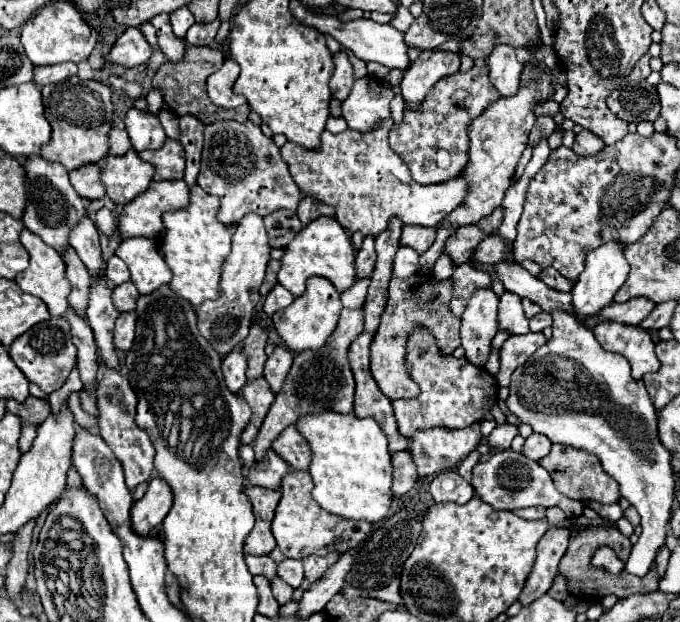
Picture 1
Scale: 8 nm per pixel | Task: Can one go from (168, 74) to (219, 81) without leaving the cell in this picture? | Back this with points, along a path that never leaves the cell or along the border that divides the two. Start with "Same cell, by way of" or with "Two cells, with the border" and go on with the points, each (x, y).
Two cells, with the border (225, 57), (222, 67), (211, 76), (208, 76), (206, 90), (210, 100), (216, 106), (225, 109), (238, 108)

